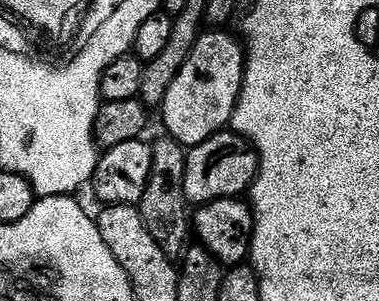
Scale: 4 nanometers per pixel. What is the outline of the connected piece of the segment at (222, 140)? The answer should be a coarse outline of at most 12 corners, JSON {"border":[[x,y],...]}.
{"border":[[219,131],[185,156],[190,204],[244,196],[257,152]]}

